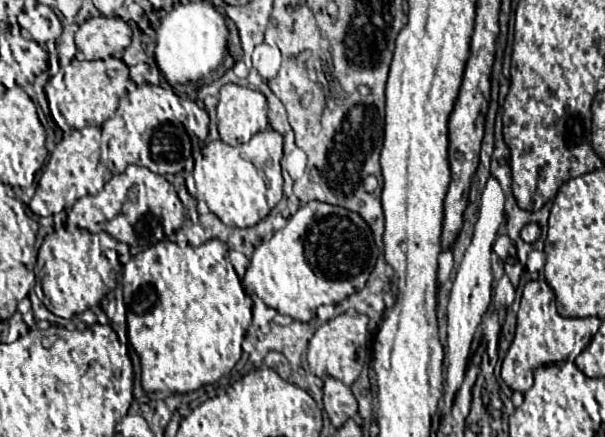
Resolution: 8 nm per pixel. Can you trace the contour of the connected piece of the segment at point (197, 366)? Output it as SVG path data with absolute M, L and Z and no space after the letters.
M210 239L200 247L176 245L160 241L154 247L132 257L126 265L128 273L124 283L124 303L128 315L128 339L142 363L142 387L146 393L190 393L202 385L216 383L222 375L230 373L242 353L242 339L246 329L238 323L240 309L248 307L252 319L252 299L246 297L242 283L228 261L228 247L218 239Z

